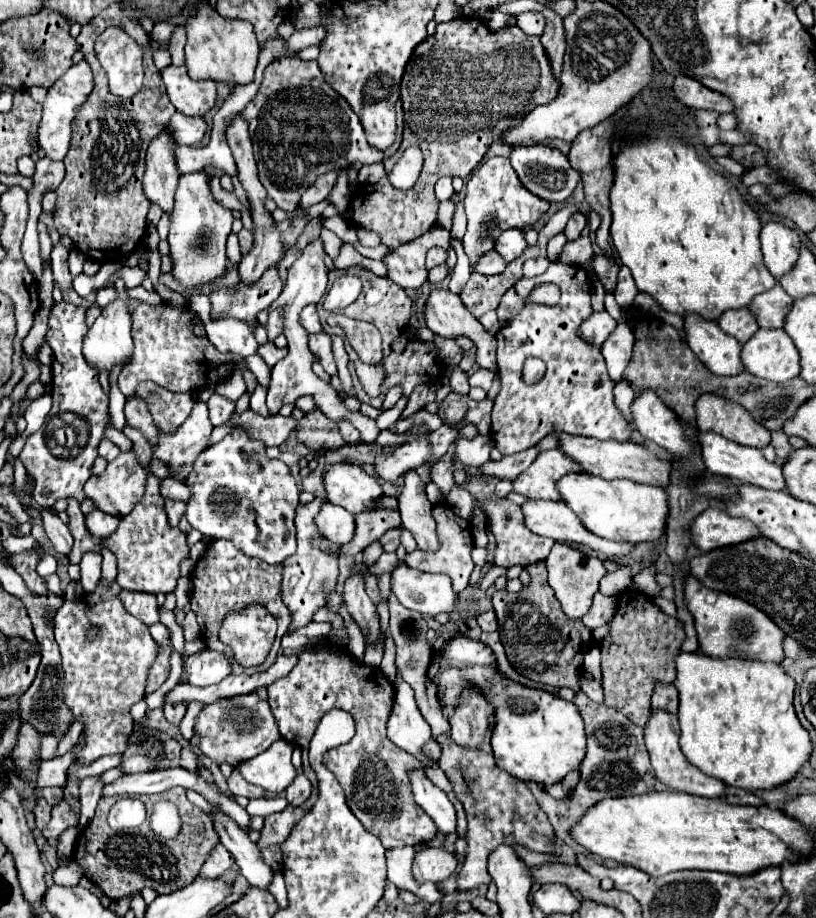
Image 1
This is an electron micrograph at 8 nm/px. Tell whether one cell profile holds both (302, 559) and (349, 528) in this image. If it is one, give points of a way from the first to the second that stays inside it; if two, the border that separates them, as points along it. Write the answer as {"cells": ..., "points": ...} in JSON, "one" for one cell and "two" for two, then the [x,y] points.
{"cells":"two","points":[[324,501],[323,507],[321,508],[319,515],[316,517],[316,523],[318,529],[321,531],[322,537],[325,537],[326,541]]}

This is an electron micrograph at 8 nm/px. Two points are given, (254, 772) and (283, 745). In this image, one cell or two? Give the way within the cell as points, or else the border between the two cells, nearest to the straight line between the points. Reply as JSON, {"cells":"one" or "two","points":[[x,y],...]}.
{"cells":"one","points":[[267,760]]}

